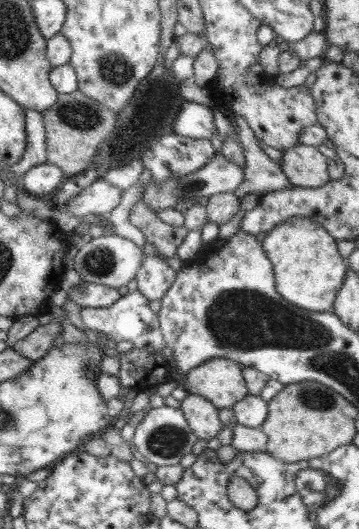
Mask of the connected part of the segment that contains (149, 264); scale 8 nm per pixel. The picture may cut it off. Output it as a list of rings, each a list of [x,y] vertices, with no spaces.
[[[143,254],[136,273],[138,290],[151,302],[159,301],[175,281],[176,271],[165,261]]]

